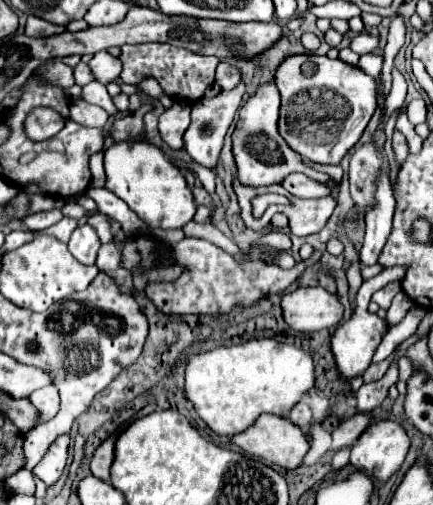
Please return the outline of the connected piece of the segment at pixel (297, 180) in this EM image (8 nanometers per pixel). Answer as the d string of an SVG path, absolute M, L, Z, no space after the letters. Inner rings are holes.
M290 173L290 177L286 177L282 181L282 187L302 199L316 199L316 197L328 197L332 191L328 185L318 183L310 177L306 177L304 173Z

